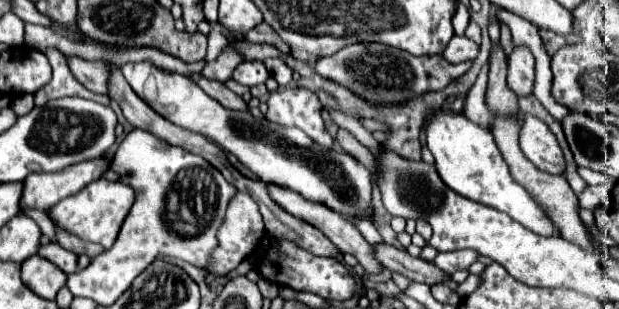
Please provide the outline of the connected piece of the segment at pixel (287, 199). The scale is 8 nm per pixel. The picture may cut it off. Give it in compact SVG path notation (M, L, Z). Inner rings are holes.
M269 185L269 195L271 195L271 199L273 199L275 203L279 203L279 205L281 205L283 209L287 209L291 215L295 215L295 217L299 217L299 219L303 219L303 221L307 221L307 223L319 227L319 229L331 239L331 243L333 243L335 247L339 247L339 251L355 255L357 261L361 263L361 267L363 267L365 271L369 271L369 273L379 273L379 271L383 269L383 267L377 263L377 259L373 257L373 249L369 247L369 243L367 243L367 241L363 239L363 235L351 225L349 219L343 219L343 215L331 211L329 207L323 207L321 203L311 203L311 201L303 199L299 193L289 191L289 189L283 189L283 187L279 187L279 185Z

